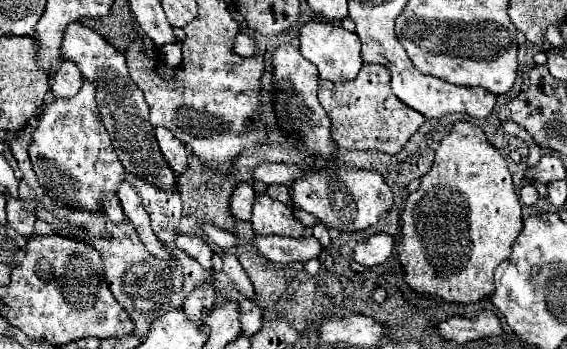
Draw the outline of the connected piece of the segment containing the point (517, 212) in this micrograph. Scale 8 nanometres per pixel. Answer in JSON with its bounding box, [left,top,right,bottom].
[397,120,523,302]

